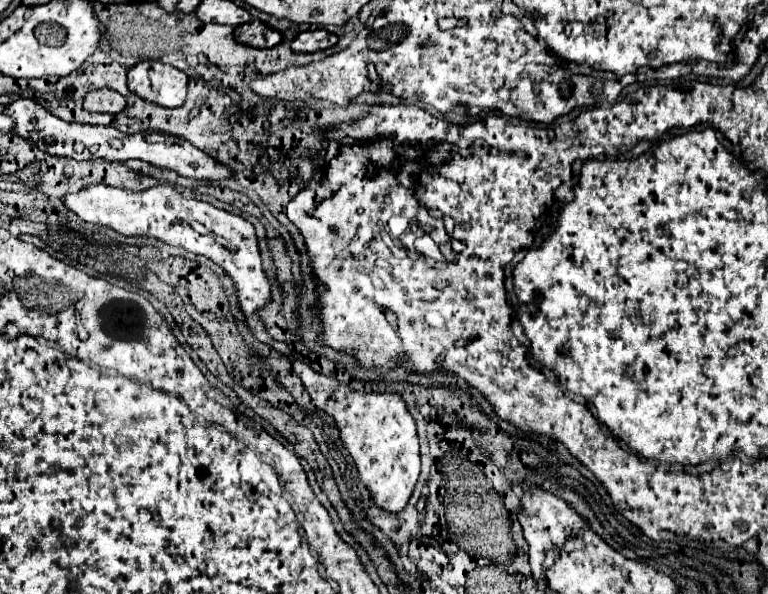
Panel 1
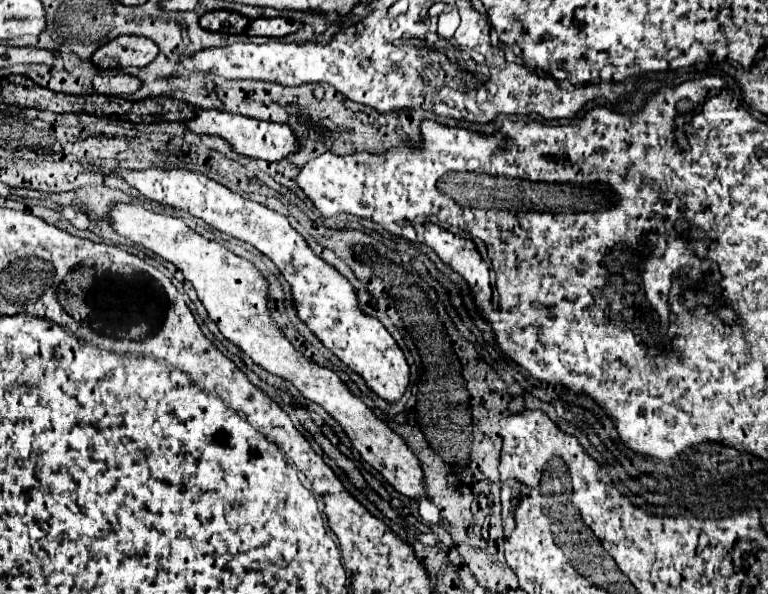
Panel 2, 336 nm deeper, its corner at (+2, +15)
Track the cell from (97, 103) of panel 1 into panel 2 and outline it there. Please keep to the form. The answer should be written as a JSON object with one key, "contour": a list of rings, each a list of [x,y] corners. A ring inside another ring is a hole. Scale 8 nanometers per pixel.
{"contour":[[[116,74],[116,76],[96,76],[94,88],[98,94],[106,96],[120,96],[120,94],[132,94],[138,88],[142,88],[142,82],[136,76],[128,74]]]}

